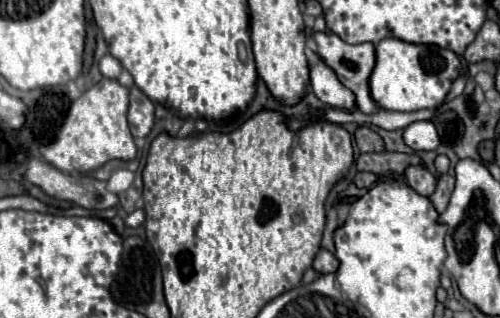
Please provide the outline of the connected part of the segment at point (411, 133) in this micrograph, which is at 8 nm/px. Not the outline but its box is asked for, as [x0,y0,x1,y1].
[403,121,439,151]

